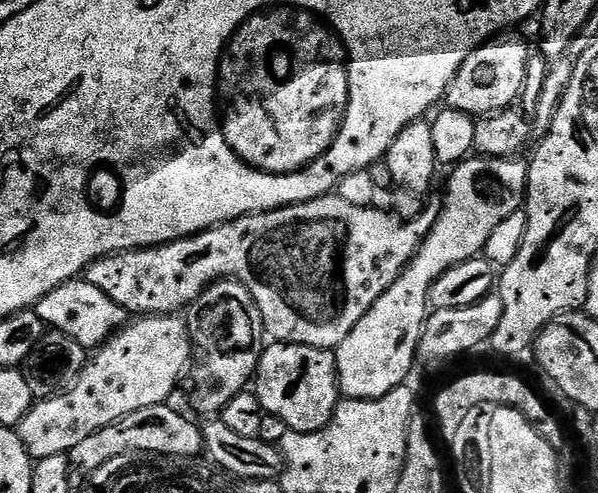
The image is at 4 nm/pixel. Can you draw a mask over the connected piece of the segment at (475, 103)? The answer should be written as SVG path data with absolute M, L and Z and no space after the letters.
M518 38L498 41L491 40L485 46L477 46L468 60L464 60L460 72L456 72L452 84L446 90L444 102L449 109L471 116L489 116L507 110L521 99L532 51Z

